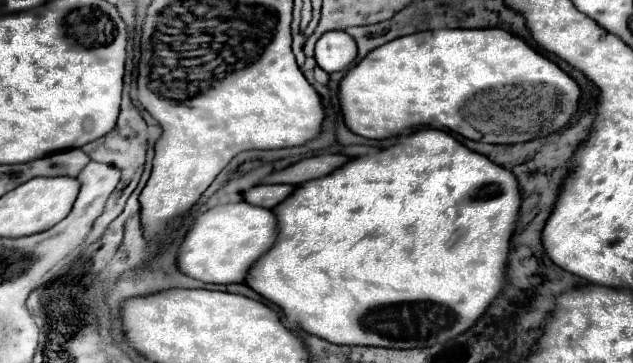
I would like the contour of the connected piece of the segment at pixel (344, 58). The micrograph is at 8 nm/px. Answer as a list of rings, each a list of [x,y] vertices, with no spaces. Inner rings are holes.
[[[326,32],[316,42],[316,62],[328,74],[346,70],[358,56],[356,42],[346,32]]]

